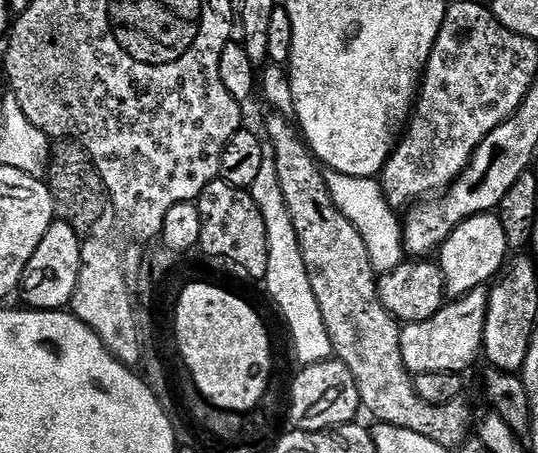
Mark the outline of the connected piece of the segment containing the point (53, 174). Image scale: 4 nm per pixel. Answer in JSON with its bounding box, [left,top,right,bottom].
[48,139,108,233]

